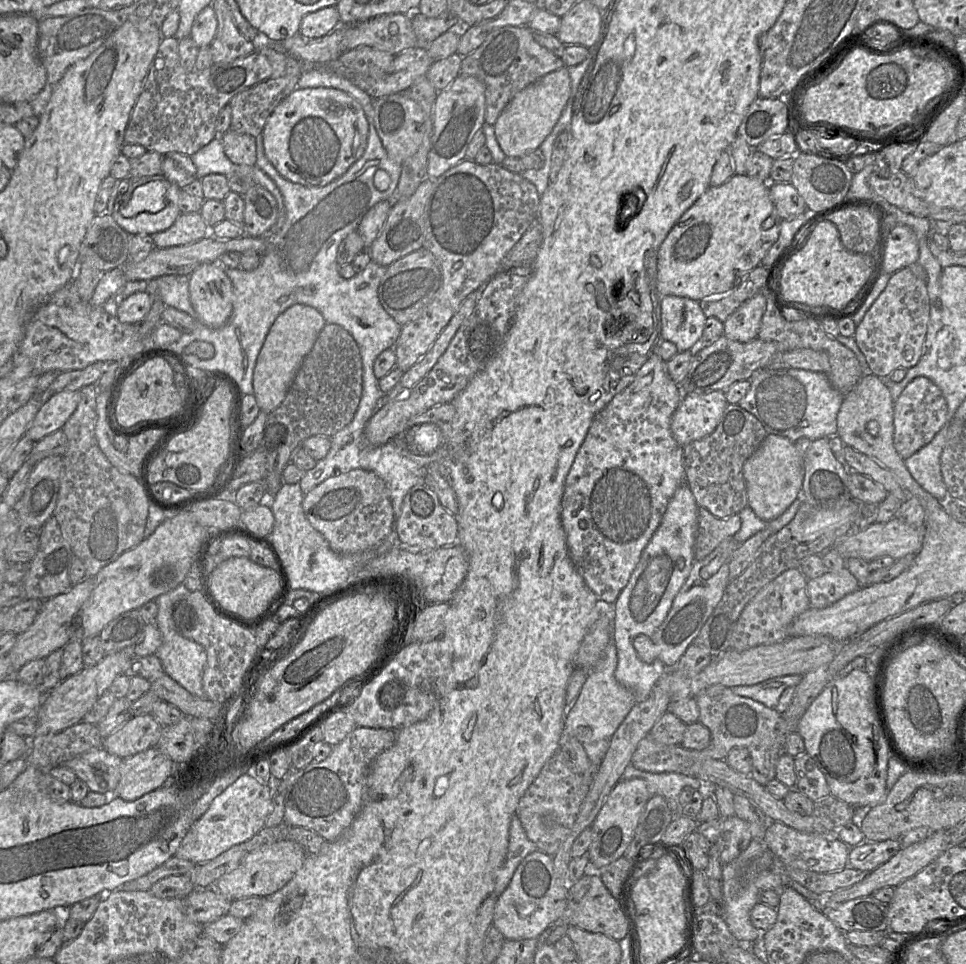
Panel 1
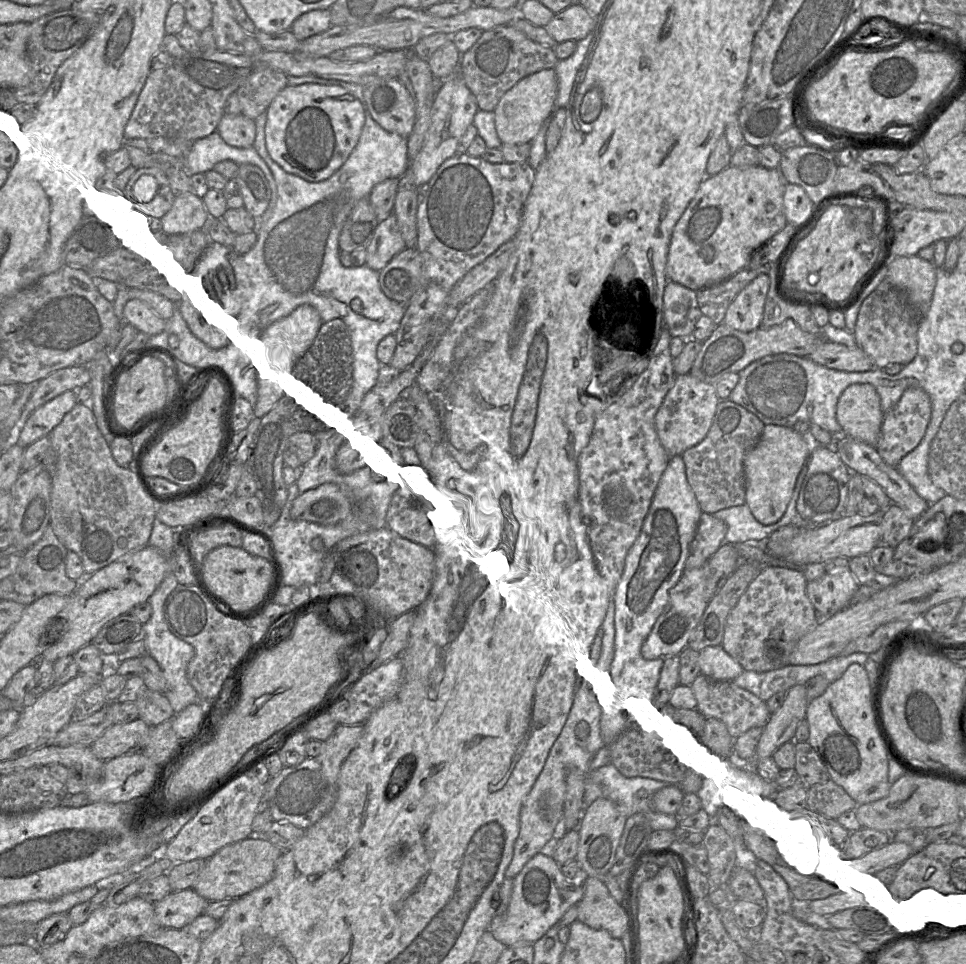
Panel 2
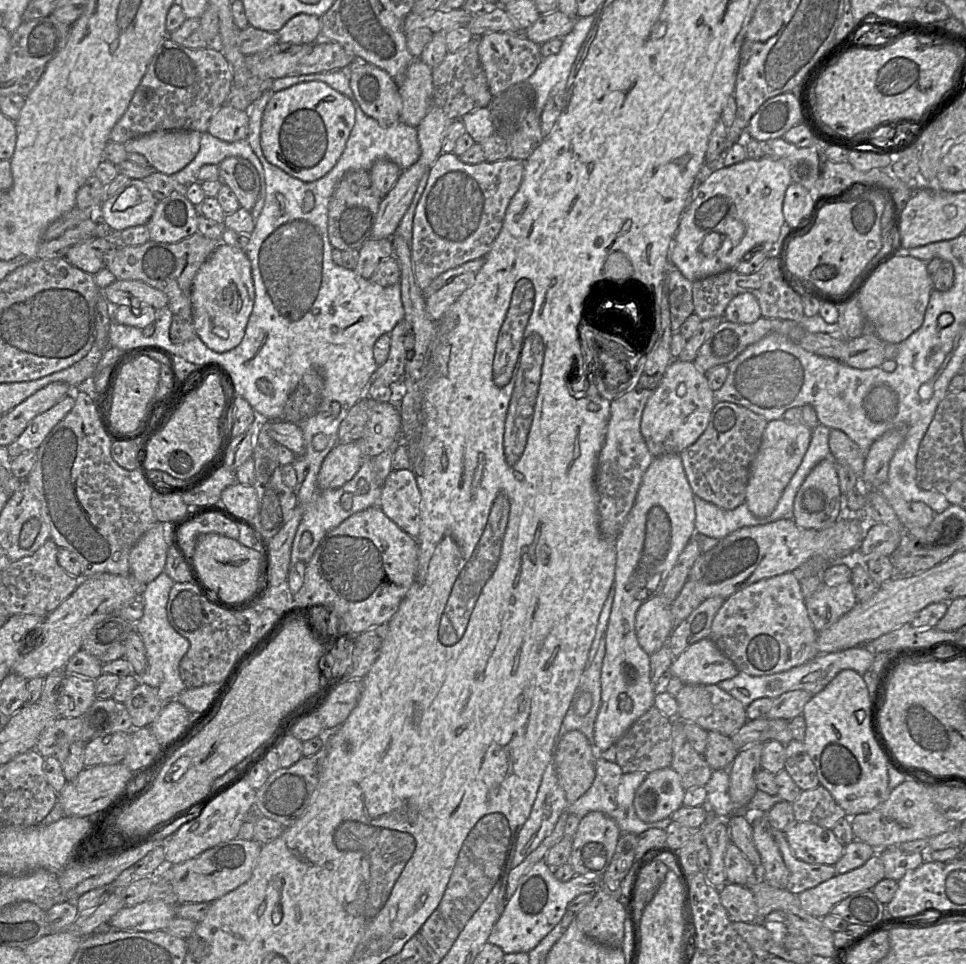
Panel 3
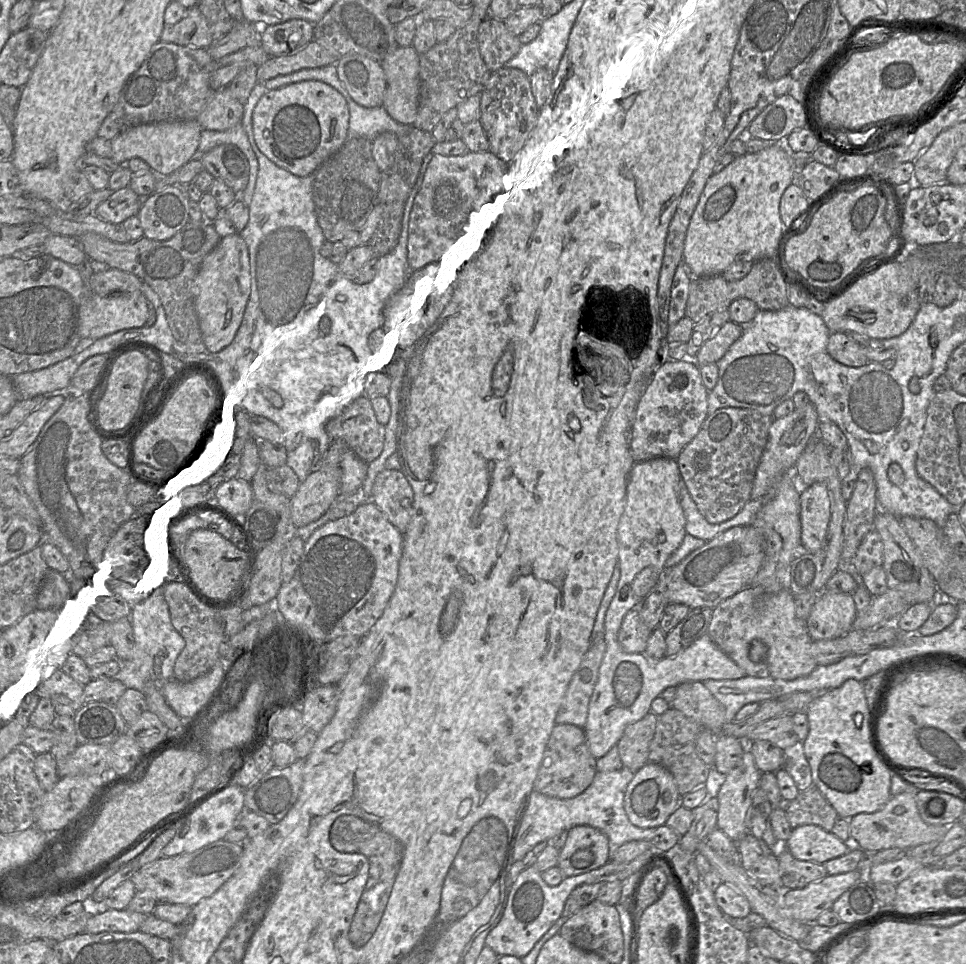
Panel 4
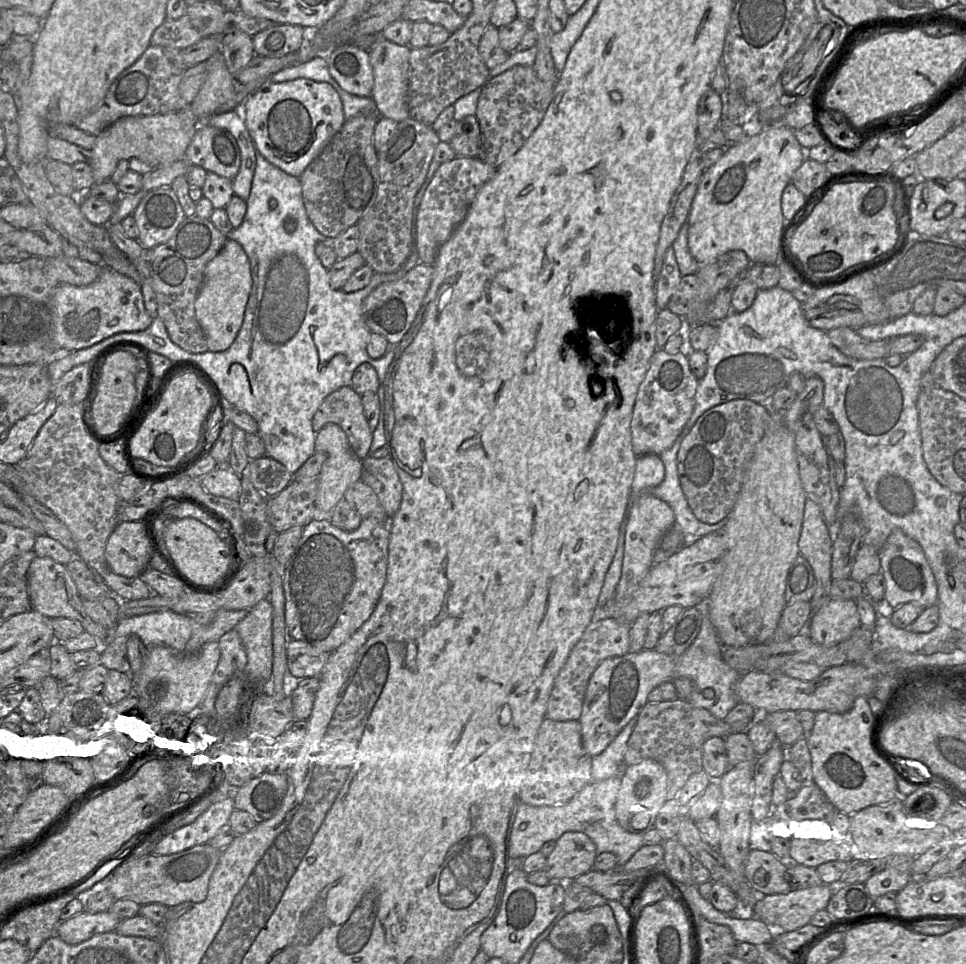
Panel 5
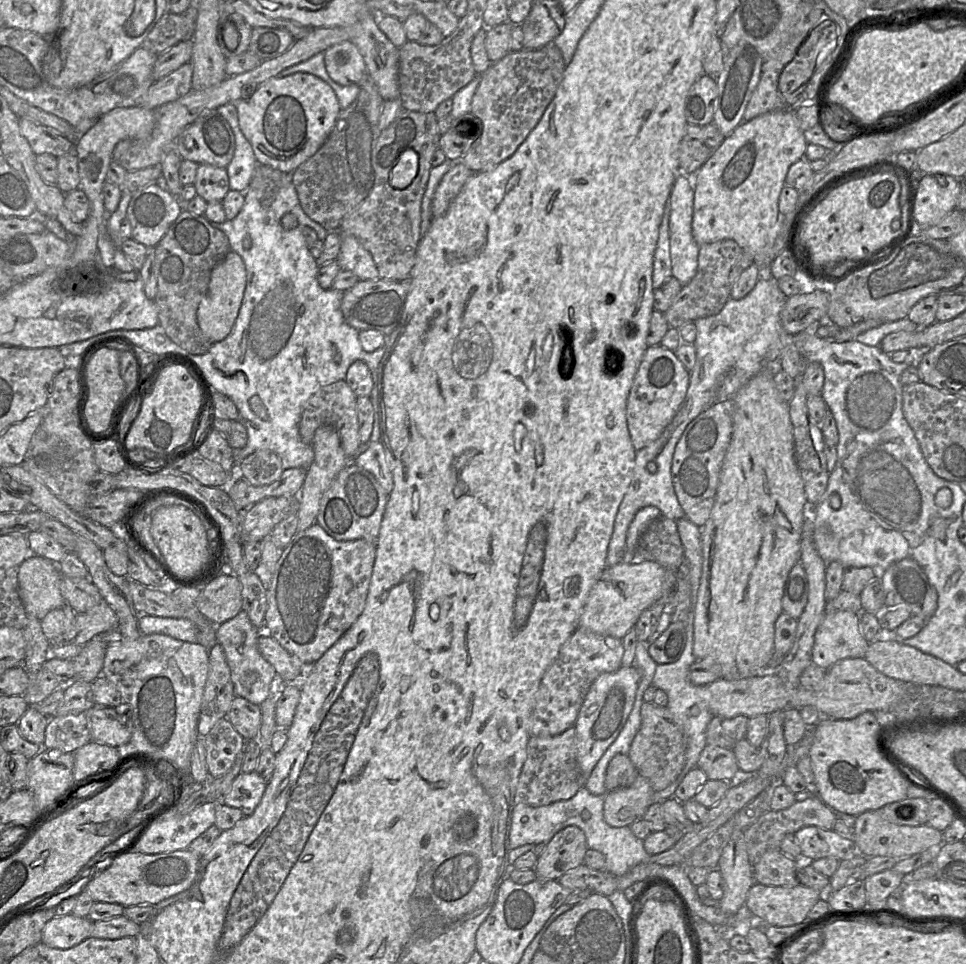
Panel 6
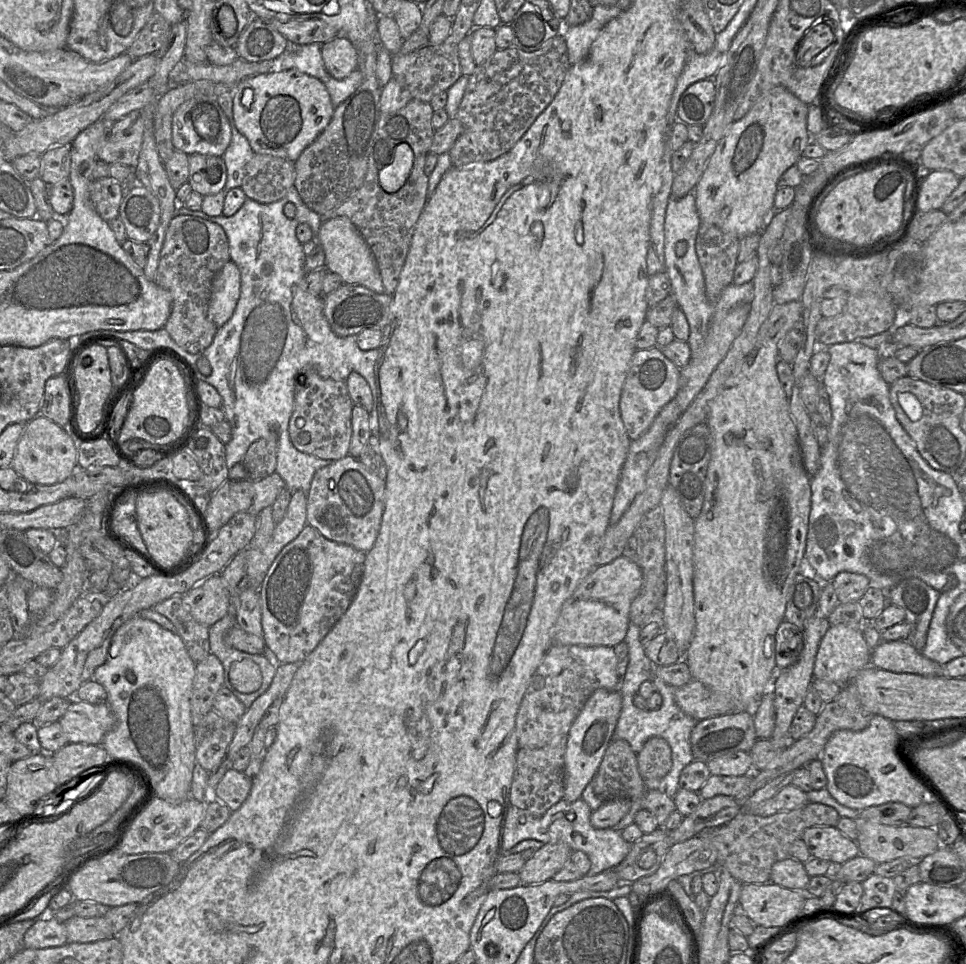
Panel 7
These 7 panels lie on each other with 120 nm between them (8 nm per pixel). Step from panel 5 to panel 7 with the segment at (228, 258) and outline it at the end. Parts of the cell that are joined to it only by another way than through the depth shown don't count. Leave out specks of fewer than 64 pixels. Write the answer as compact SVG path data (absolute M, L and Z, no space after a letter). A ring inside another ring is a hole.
M229 260L213 280L208 307L208 316L218 328L232 317L240 297L240 287L240 270Z

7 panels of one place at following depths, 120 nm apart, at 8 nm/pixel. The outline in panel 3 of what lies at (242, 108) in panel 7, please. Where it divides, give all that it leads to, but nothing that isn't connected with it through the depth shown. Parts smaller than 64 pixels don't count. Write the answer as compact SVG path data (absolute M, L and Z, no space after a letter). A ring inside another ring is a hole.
M320 81L302 82L273 93L262 116L260 144L269 163L303 182L313 182L335 166L354 124L355 108L347 96Z

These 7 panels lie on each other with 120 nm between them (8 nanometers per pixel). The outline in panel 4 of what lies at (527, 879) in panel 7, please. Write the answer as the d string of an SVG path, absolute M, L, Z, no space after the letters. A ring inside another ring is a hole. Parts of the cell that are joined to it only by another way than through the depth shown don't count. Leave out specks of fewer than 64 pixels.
M577 825L568 831L557 866L566 877L587 873L606 864L609 852L606 835L591 826Z

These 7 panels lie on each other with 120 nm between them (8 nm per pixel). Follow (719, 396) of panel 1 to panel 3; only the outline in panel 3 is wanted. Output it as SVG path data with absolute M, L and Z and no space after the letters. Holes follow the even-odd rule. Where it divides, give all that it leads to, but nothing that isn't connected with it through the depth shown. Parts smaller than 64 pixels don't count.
M673 359L644 408L640 429L654 457L680 455L705 431L715 406L707 377L693 362Z

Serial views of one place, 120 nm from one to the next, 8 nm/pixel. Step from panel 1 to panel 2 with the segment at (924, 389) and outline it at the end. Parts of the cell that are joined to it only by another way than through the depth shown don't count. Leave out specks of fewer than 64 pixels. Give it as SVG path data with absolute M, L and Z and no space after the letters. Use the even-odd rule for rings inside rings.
M919 387L907 388L898 403L884 416L876 450L883 461L897 467L904 456L915 449L923 439L931 419L932 405L927 392Z

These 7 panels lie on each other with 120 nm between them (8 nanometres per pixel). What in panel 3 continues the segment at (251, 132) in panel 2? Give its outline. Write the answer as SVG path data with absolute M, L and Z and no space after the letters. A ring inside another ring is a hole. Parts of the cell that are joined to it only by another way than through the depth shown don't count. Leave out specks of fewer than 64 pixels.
M224 104L210 119L207 132L222 141L235 142L247 140L248 130L249 113Z

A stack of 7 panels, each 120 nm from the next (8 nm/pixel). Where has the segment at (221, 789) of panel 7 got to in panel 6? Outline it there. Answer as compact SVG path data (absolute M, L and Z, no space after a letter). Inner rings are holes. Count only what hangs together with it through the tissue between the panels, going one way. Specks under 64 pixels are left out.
M256 771L241 772L221 801L228 806L240 809L244 816L249 816L260 803L267 783L268 781Z

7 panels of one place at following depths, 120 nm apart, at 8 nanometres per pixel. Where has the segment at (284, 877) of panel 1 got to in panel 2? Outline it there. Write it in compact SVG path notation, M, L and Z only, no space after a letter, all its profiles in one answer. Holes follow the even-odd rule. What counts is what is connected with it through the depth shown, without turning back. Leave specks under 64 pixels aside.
M252 834L240 841L222 847L206 860L194 887L207 901L237 899L268 883L274 875L275 866L283 850L269 841Z

